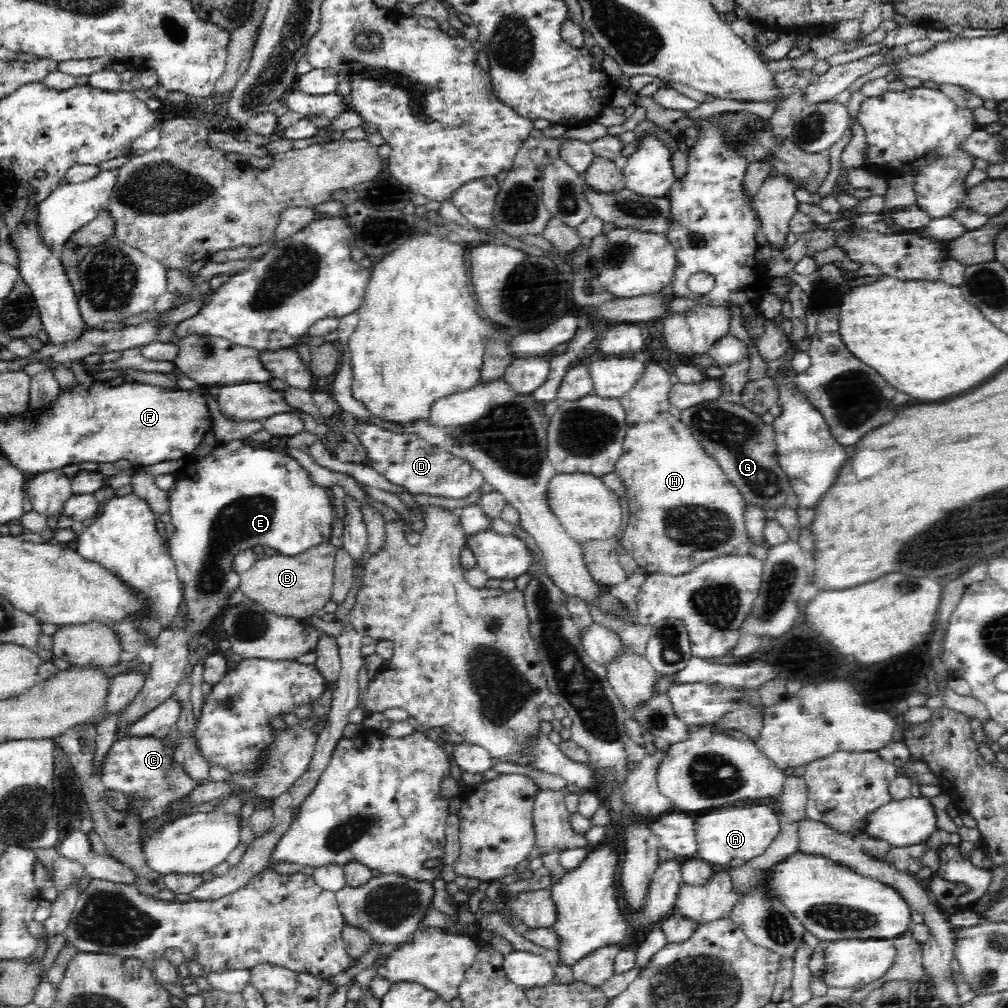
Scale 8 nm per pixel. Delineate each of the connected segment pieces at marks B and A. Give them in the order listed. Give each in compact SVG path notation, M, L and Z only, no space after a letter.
M328 540L293 557L277 553L262 558L241 574L240 590L246 598L260 604L268 612L306 620L320 614L322 607L331 600L335 550Z
M744 804L742 810L738 806L718 808L696 821L697 850L694 855L722 870L737 868L766 853L780 832L779 816L772 806Z

